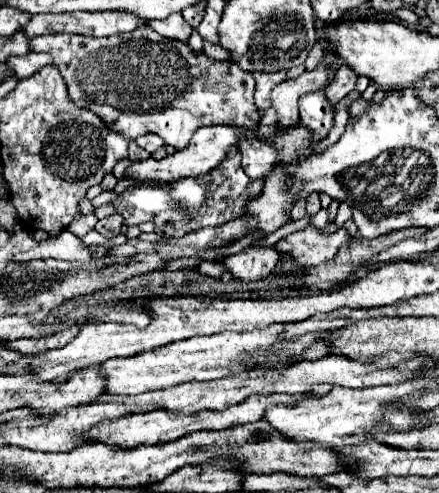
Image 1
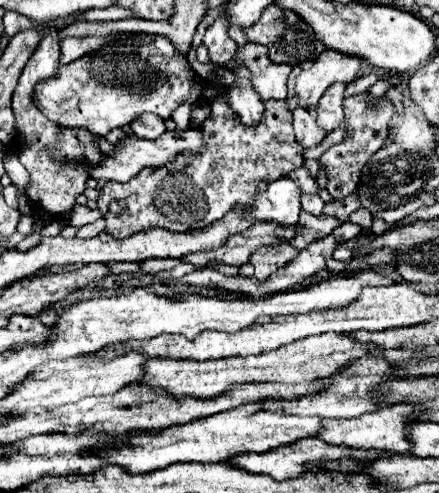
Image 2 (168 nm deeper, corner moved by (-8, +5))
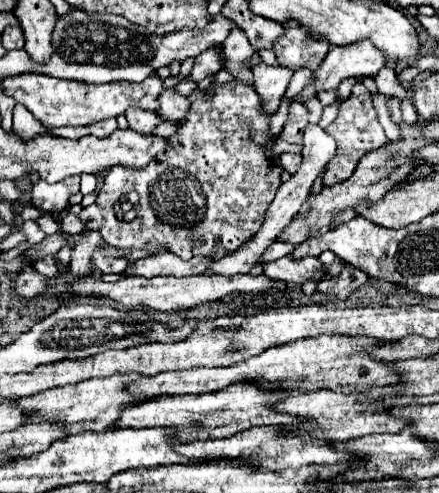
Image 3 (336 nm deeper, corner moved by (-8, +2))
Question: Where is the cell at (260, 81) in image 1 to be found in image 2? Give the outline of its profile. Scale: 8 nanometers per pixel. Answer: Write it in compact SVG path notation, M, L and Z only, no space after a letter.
M246 44L240 48L236 62L242 62L252 72L254 88L260 98L266 100L284 100L286 98L286 82L292 72L290 64L274 64L268 56L268 48L258 44Z

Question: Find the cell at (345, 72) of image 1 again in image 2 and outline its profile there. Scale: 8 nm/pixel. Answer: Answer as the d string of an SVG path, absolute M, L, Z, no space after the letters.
M332 84L324 96L318 100L318 126L324 130L324 134L330 134L338 128L338 124L344 120L342 100L344 100L344 84Z

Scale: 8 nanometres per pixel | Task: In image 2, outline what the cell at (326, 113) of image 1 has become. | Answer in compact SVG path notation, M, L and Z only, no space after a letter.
M296 108L294 110L294 134L296 142L302 148L310 148L322 142L324 136L320 136L320 128L316 128L316 108Z

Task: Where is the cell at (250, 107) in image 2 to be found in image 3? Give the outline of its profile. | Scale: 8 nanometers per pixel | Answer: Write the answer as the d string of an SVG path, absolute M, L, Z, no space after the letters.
M238 27L232 29L232 33L228 35L228 39L222 45L222 53L224 53L224 69L228 73L232 73L234 81L252 85L254 75L252 75L252 67L248 67L248 59L252 59L252 55L256 51L250 45L250 41L246 39L242 29L238 29Z

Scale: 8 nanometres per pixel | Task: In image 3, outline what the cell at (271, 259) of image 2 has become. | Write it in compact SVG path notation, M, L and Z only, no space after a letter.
M286 255L276 261L264 263L264 275L274 281L288 281L288 283L306 283L310 279L330 279L336 277L344 269L344 261L336 259L332 265L322 265L318 257L304 257L304 259L292 259L292 255Z

